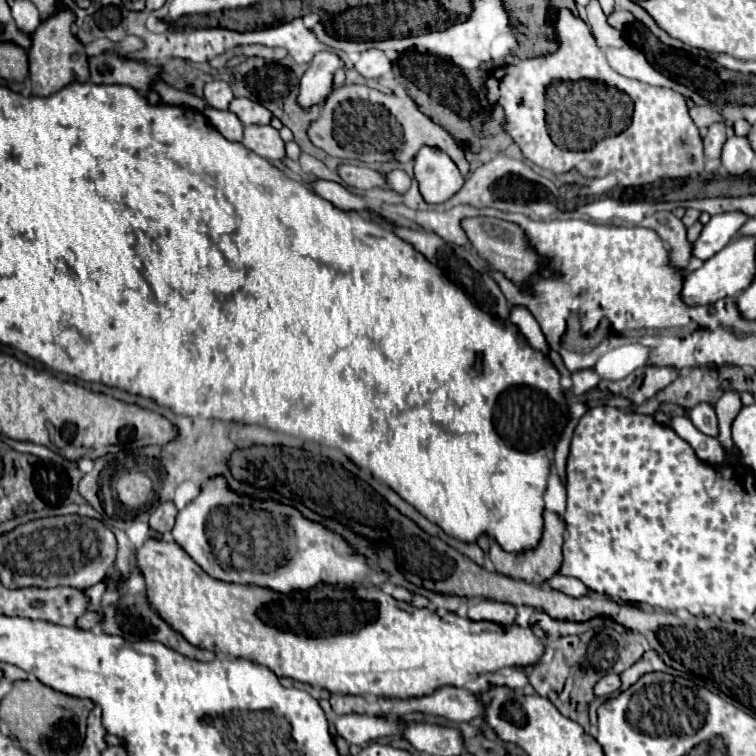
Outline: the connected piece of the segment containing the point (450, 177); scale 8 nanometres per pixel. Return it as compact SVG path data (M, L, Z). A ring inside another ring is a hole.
M422 146L414 158L414 178L426 202L440 204L452 198L464 184L456 164L438 148Z

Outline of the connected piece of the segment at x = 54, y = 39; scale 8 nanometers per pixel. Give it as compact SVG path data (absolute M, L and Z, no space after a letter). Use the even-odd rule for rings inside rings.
M58 10L52 18L44 20L32 34L32 48L30 54L30 82L34 96L52 96L64 86L72 82L86 82L88 80L88 64L86 64L86 50L84 44L72 34L70 26L74 22L74 14L68 10Z

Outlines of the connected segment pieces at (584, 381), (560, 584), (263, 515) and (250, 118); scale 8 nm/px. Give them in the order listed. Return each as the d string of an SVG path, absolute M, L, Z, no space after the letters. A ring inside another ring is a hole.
M580 370L580 372L574 372L574 374L572 374L572 382L574 382L572 392L574 392L576 396L584 396L584 394L588 394L590 390L594 390L600 380L598 380L598 376L596 376L594 370Z
M560 574L552 576L552 578L550 578L546 584L548 584L550 588L560 590L560 592L564 592L564 594L568 594L568 596L574 596L574 598L584 596L584 594L588 592L588 588L586 588L586 586L584 586L580 580L570 578L570 576L560 576Z
M214 476L202 484L200 494L176 516L176 526L172 530L174 540L190 554L190 558L212 578L222 582L246 584L246 586L268 586L278 594L292 594L292 590L312 590L312 586L344 586L346 590L360 586L362 582L370 582L374 586L382 586L388 582L388 572L372 570L366 556L356 552L344 536L328 530L326 526L304 518L300 510L294 506L284 506L280 502L260 502L254 498L238 496L230 490L224 476Z
M234 98L230 102L228 110L234 112L244 126L270 124L270 118L272 118L272 114L262 104L254 102L254 100L248 100L248 98Z

